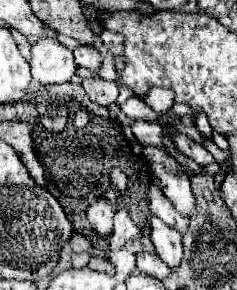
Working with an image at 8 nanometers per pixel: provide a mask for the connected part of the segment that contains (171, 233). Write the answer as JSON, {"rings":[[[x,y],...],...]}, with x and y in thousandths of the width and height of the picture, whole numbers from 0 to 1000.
{"rings":[[[637,748],[637,831],[662,859],[662,879],[679,886],[688,907],[705,907],[713,928],[747,928],[764,914],[772,893],[764,810],[662,748]]]}

